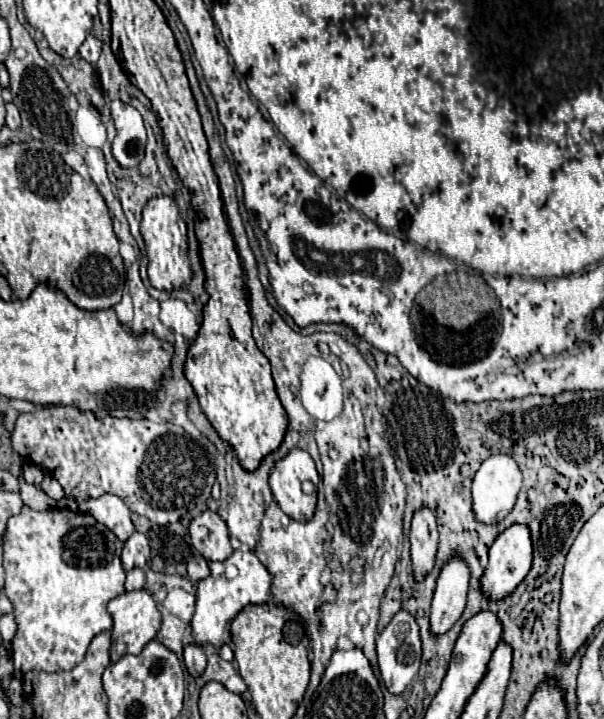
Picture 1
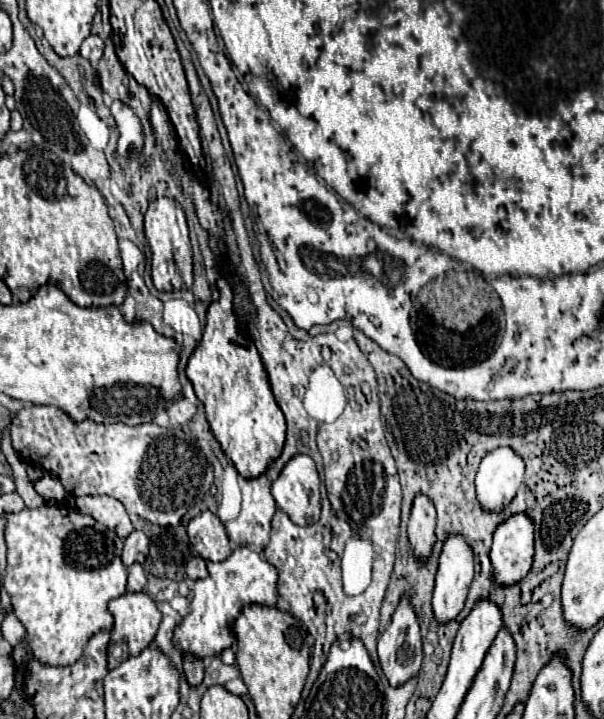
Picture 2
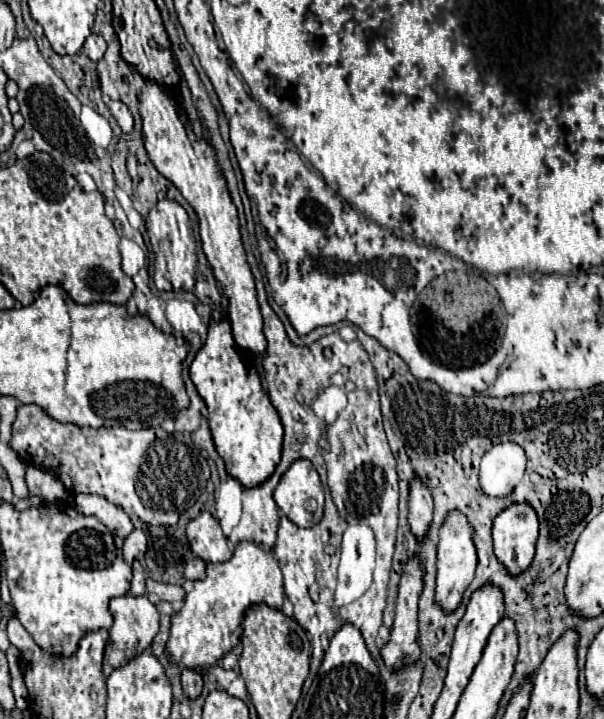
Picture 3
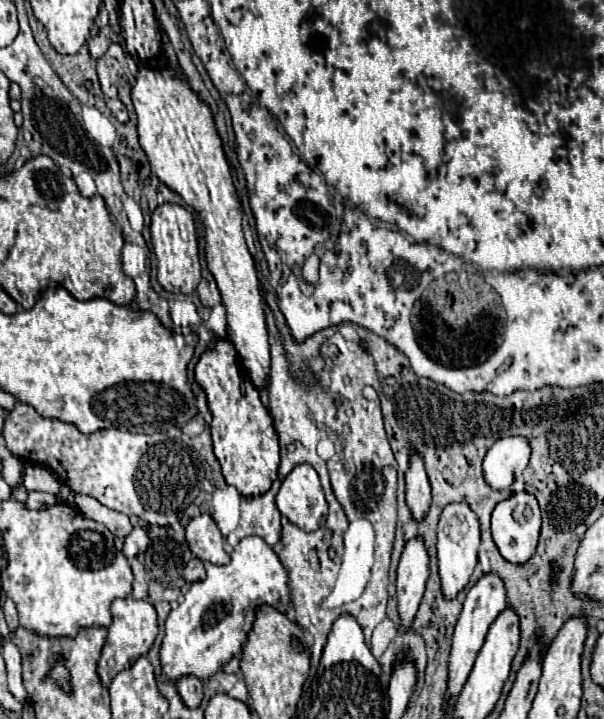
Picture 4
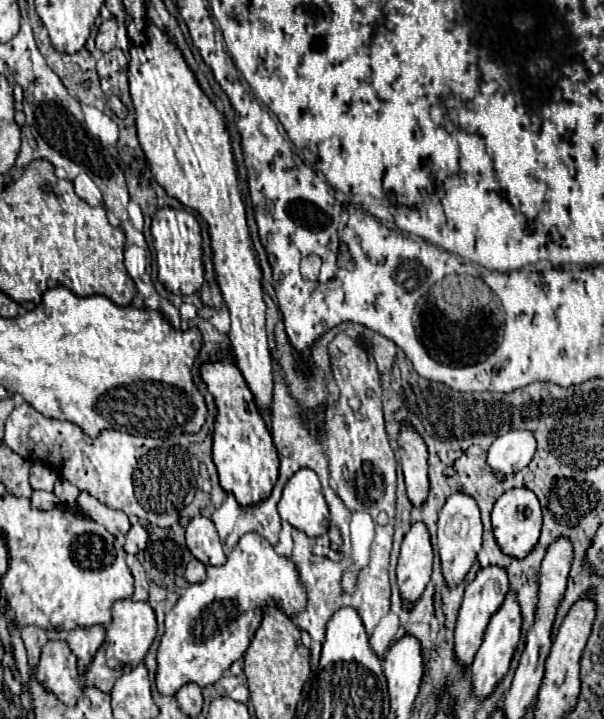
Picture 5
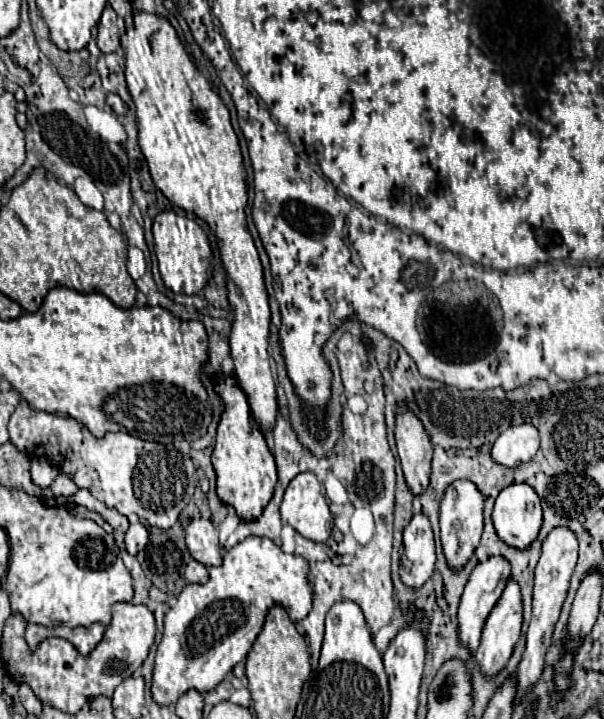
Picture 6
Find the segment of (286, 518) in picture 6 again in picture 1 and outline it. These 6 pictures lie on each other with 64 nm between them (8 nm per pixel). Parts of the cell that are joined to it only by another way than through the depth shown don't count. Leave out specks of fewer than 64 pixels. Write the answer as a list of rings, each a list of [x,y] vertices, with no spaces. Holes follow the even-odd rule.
[[[294,448],[284,460],[276,462],[270,472],[270,488],[278,506],[294,520],[308,522],[314,518],[320,476],[308,452]],[[310,482],[314,490],[308,494],[304,484]]]

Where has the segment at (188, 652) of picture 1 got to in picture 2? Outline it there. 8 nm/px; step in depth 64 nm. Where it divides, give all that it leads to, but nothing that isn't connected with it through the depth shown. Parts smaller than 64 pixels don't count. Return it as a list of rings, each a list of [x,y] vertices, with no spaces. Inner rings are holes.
[[[184,656],[184,676],[186,682],[196,688],[202,684],[202,676],[204,676],[204,662],[192,656]]]

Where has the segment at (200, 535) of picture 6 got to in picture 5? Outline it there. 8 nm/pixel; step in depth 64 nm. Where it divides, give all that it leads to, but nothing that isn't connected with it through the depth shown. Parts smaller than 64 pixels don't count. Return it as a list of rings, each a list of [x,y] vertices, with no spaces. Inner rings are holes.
[[[194,518],[190,520],[185,528],[185,540],[188,550],[202,562],[202,564],[212,564],[220,566],[224,564],[226,556],[218,538],[218,532],[212,524],[210,518]]]

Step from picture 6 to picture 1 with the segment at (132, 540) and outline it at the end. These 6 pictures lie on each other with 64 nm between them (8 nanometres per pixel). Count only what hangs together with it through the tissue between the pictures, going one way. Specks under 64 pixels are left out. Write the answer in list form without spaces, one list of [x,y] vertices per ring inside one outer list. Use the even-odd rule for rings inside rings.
[[[134,532],[126,542],[124,542],[124,550],[122,550],[122,566],[126,570],[138,566],[144,568],[146,562],[150,560],[150,546],[148,546],[148,538],[142,532]]]

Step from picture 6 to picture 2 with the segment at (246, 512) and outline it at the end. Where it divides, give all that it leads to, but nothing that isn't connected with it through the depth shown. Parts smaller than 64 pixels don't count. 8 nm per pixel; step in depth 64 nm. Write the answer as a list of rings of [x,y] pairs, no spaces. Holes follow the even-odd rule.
[[[226,278],[218,280],[220,300],[208,308],[208,320],[202,340],[188,360],[186,376],[194,386],[198,400],[206,408],[206,418],[220,442],[226,458],[234,464],[242,478],[258,478],[268,466],[280,458],[286,422],[274,402],[268,374],[252,340],[240,334],[236,314],[232,310],[232,288]]]

